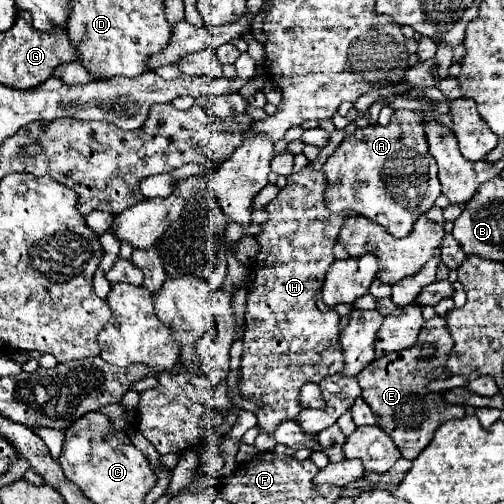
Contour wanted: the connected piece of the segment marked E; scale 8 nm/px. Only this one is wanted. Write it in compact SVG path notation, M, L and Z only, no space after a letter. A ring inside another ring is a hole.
M441 316L431 318L431 336L429 332L425 332L419 338L419 344L411 346L409 350L401 350L401 352L391 352L389 356L381 356L375 358L373 364L369 364L369 368L361 370L361 376L357 376L359 386L363 390L361 398L373 408L373 412L377 412L377 416L381 418L381 428L393 438L393 442L397 444L397 448L401 450L401 456L405 460L415 460L415 456L431 442L433 432L451 418L461 418L465 416L463 406L459 404L441 404L439 410L439 398L441 394L427 390L427 382L429 380L437 380L437 378L447 378L447 374L443 374L443 364L445 364L445 356L451 352L453 340L445 328L445 320ZM425 346L433 346L435 354L429 358L421 358L421 352Z

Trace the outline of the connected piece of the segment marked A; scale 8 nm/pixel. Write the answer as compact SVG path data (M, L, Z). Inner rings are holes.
M397 110L391 116L387 126L371 124L353 134L347 134L345 140L337 146L337 150L325 160L323 172L327 176L327 206L333 212L357 212L379 226L383 226L395 238L405 238L413 222L425 214L441 194L441 184L437 178L435 158L427 150L425 132L423 132L423 114L413 110Z

